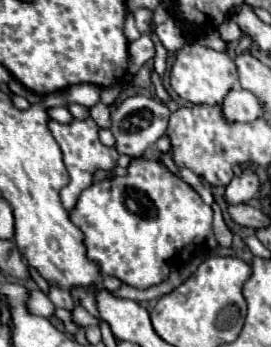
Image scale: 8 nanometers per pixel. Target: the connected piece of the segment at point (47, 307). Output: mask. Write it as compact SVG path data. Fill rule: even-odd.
M34 289L30 291L30 299L28 299L28 309L40 317L52 317L54 315L54 303L40 291L40 289Z

